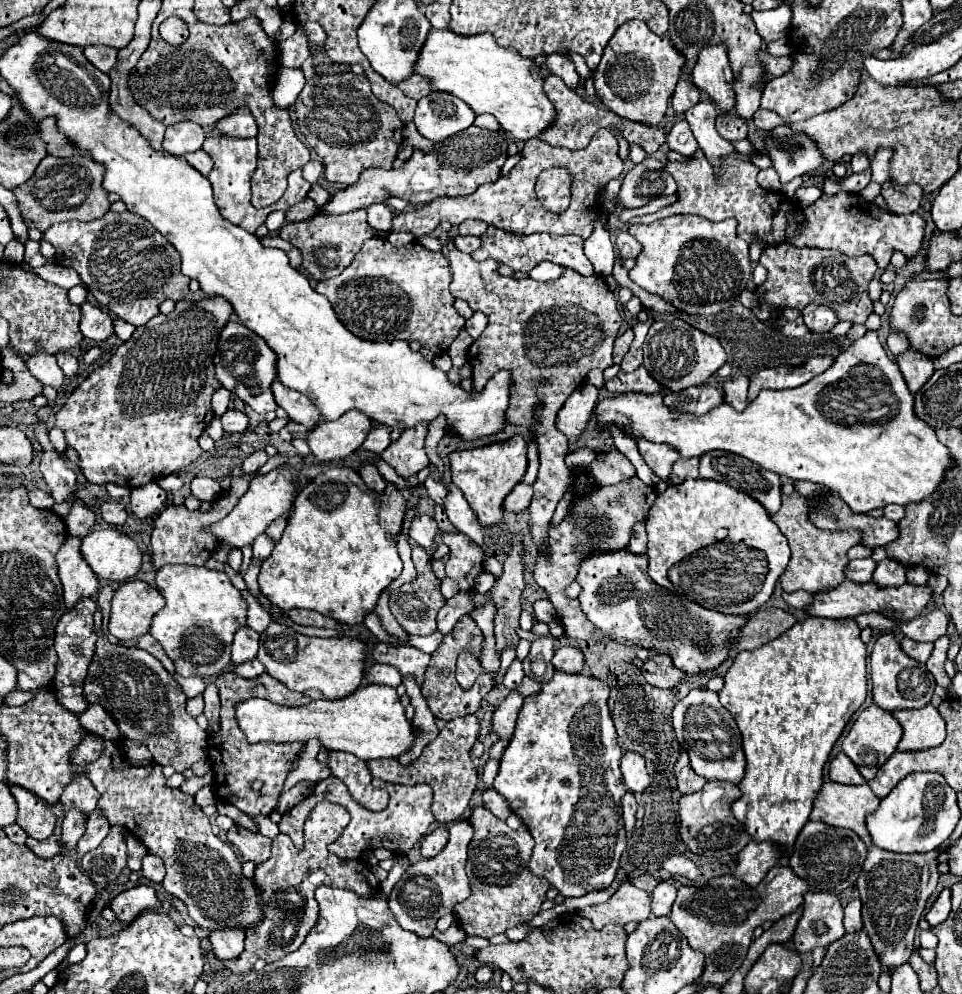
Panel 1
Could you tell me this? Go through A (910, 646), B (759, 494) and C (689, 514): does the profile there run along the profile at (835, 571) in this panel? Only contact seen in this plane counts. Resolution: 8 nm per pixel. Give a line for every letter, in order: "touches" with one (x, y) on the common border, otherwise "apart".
A: apart
B: touches (779, 506)
C: touches (787, 543)

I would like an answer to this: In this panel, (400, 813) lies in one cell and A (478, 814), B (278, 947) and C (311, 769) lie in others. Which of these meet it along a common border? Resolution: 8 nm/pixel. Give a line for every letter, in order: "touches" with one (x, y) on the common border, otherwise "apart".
A: apart
B: touches (332, 841)
C: touches (322, 779)

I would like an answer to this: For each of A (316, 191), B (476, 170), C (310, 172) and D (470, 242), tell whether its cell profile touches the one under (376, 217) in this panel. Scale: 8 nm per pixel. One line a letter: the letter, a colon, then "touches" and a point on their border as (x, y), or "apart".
A: apart
B: touches (375, 204)
C: apart
D: apart

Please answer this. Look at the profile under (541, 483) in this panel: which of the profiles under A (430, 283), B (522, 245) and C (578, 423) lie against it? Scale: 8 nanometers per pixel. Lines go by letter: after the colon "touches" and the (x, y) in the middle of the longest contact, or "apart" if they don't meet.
A: touches (451, 277)
B: touches (485, 260)
C: touches (561, 407)

